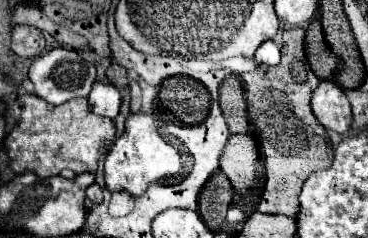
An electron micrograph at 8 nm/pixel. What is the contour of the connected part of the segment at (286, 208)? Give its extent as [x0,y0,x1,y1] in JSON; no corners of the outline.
[241,28,333,216]

